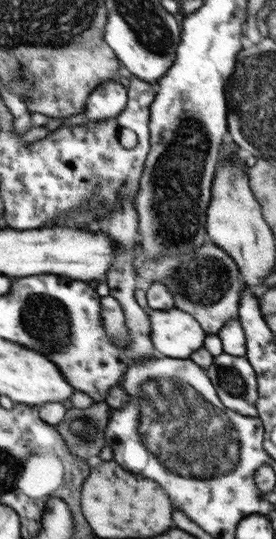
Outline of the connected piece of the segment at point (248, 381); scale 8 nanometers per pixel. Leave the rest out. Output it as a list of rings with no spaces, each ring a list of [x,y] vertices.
[[[222,353],[206,369],[220,401],[232,411],[248,417],[258,417],[256,411],[258,389],[255,368],[245,356]]]

